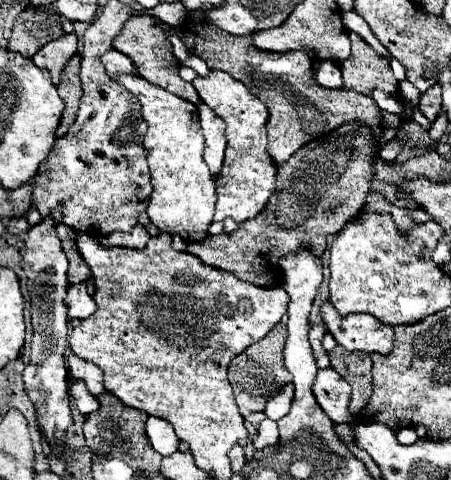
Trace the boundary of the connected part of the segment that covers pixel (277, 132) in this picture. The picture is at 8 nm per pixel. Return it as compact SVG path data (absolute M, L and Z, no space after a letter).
M187 19L181 27L183 43L189 53L199 55L211 69L225 71L245 83L249 91L261 99L269 111L267 133L269 133L269 155L279 165L287 161L303 143L309 143L317 137L323 137L337 129L341 123L359 119L373 129L381 125L381 113L377 103L357 91L347 89L325 89L315 83L311 75L311 57L305 51L287 51L287 53L271 53L251 49L251 35L227 35L227 31L219 31L219 27L211 27L203 21Z

